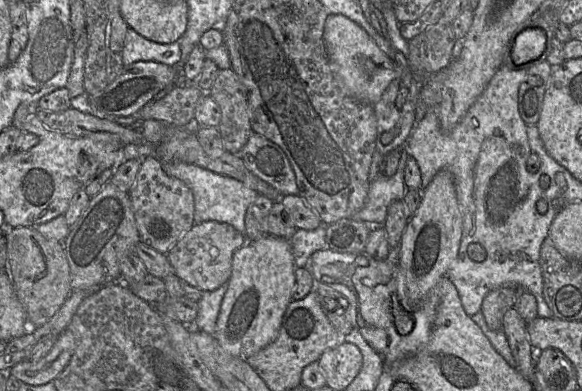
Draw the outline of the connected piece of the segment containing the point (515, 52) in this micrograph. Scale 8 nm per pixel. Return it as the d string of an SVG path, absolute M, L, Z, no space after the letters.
M527 28L517 34L511 45L512 66L529 69L538 64L537 59L545 50L546 40L546 33L540 28Z

